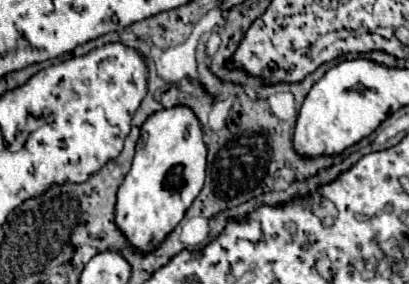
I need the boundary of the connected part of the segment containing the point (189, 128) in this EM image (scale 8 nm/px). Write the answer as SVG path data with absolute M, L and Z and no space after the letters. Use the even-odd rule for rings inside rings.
M174 106L154 112L140 130L140 140L136 144L136 156L130 172L126 174L116 204L116 224L132 240L134 248L140 252L152 252L184 218L184 212L190 208L198 192L202 190L206 176L206 144L202 140L202 126L188 106Z

